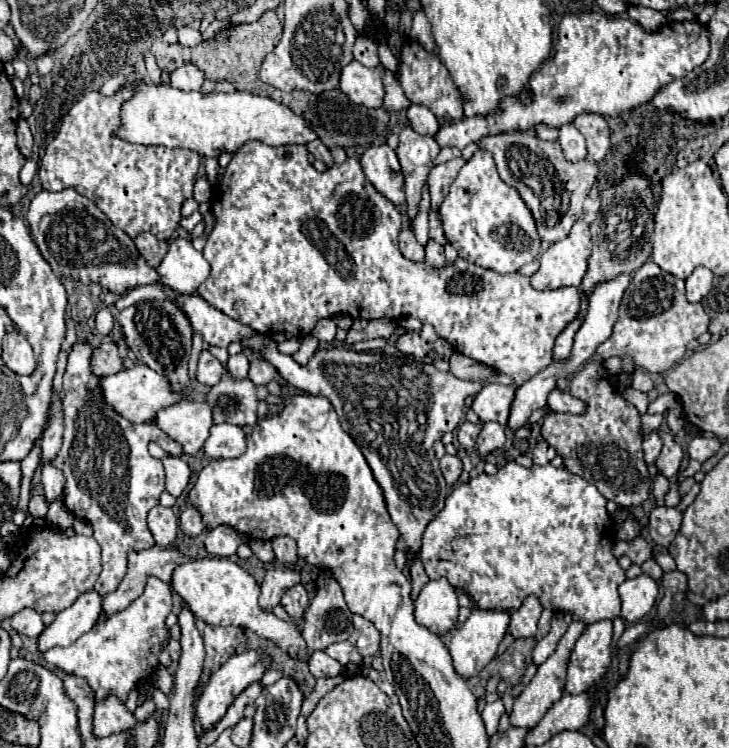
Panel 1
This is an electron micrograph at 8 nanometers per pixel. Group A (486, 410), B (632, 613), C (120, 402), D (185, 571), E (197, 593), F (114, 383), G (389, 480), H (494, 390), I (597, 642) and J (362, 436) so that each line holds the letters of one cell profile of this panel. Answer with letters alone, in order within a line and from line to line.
A H
B
C F
D E
G J
I

